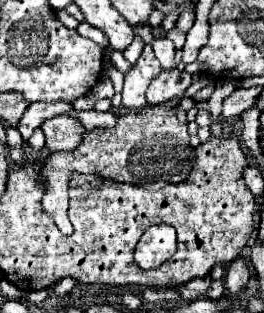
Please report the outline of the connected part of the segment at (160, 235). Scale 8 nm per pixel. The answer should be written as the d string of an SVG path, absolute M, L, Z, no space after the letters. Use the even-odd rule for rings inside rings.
M166 224L150 226L150 230L140 238L134 258L136 264L144 270L158 268L166 260L170 260L176 252L176 232Z

